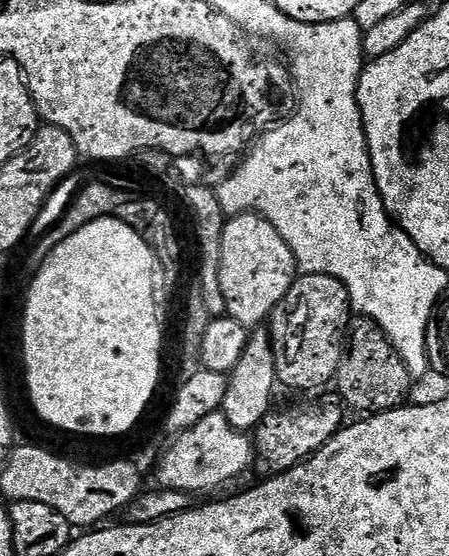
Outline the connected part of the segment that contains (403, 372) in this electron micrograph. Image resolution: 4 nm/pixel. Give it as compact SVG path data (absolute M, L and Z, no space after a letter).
M351 318L336 376L336 391L343 404L351 412L363 411L361 414L366 417L376 417L381 411L397 411L405 404L402 402L410 391L410 382L410 371L380 325L371 319Z

